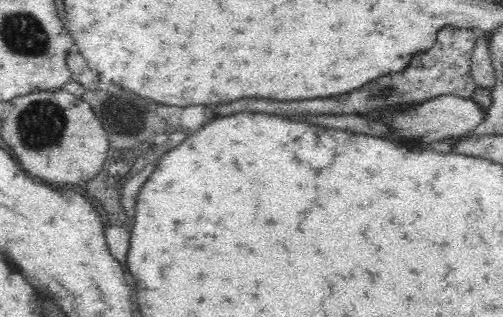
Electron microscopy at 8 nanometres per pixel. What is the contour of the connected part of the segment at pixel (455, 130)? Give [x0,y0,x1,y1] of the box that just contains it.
[377,94,486,143]

